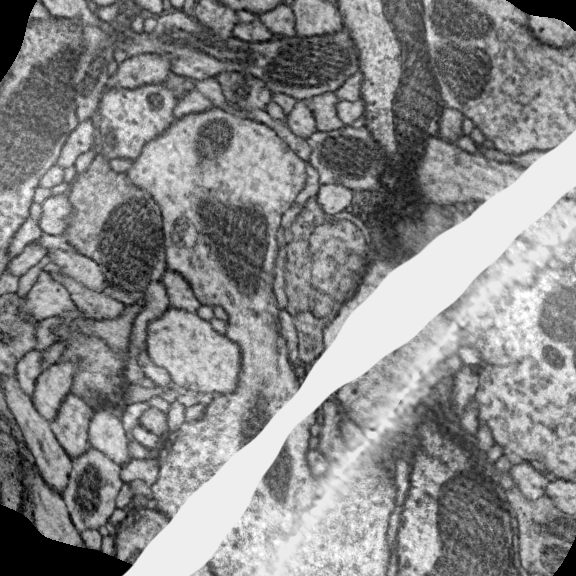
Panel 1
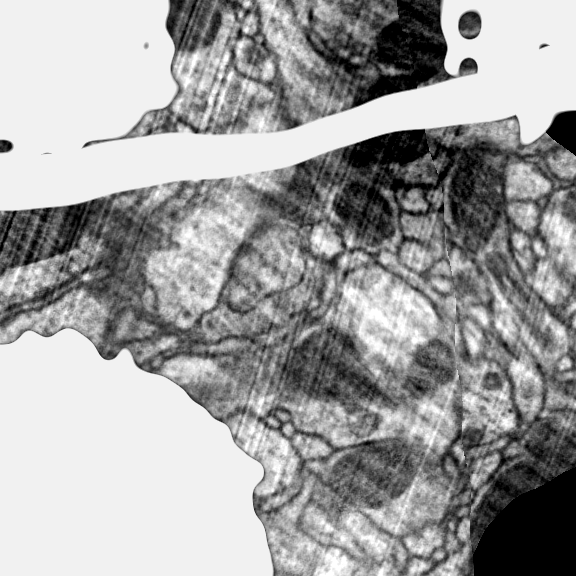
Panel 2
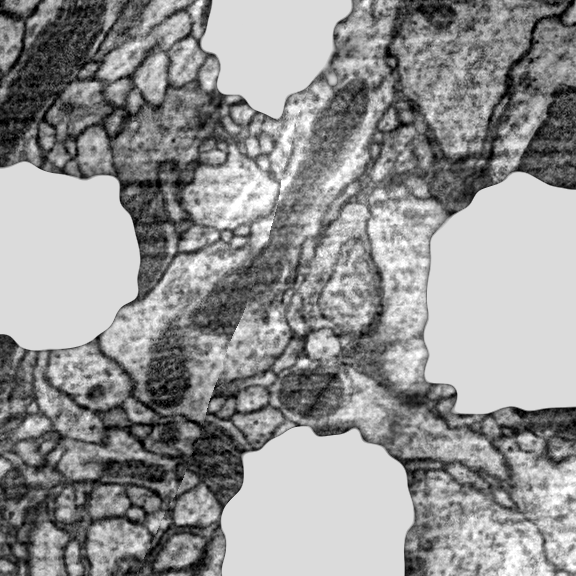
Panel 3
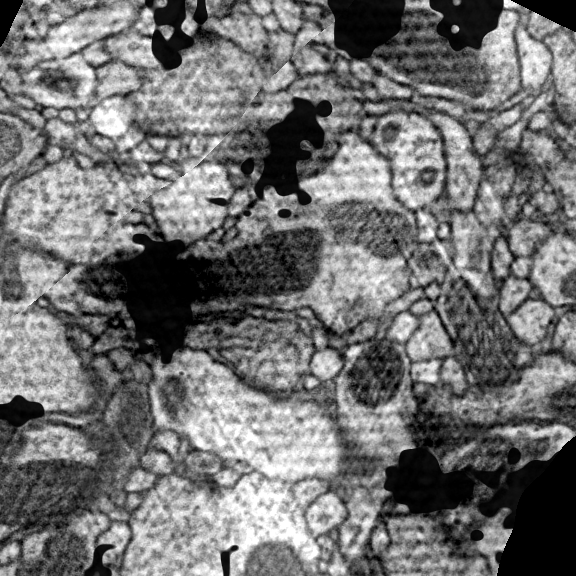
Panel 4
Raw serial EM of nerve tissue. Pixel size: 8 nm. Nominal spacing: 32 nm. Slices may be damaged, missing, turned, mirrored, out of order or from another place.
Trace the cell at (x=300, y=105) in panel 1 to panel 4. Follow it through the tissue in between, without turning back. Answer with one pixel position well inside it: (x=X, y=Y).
(x=403, y=326)

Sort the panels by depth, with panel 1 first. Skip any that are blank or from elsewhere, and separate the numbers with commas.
1, 2, 3, 4

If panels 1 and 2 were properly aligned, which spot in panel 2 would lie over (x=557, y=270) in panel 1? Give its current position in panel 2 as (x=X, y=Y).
(x=234, y=13)

